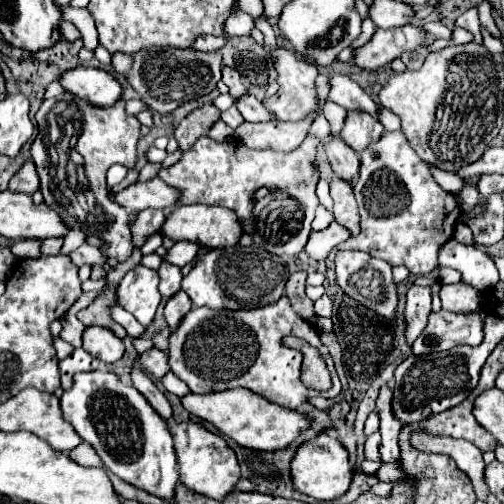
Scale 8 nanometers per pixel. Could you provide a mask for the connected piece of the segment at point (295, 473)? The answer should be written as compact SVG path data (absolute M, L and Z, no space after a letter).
M322 432L314 440L304 442L296 450L296 454L290 462L290 474L292 474L292 482L294 482L296 490L300 490L302 494L308 494L316 500L330 502L330 500L340 498L348 490L350 478L352 478L352 466L348 462L348 452L340 444L340 440Z

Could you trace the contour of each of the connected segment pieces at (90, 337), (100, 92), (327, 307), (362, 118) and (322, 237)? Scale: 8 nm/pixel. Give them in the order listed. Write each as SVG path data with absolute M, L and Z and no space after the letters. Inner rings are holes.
M90 326L84 330L82 340L84 340L84 350L104 364L114 364L124 354L122 340L108 328Z
M76 66L60 74L60 84L66 92L82 98L92 106L112 106L122 98L120 84L104 70Z
M324 294L322 298L318 298L318 300L314 302L314 312L316 312L318 316L330 316L330 312L332 312L332 300Z
M348 114L344 130L340 132L340 138L356 152L366 150L370 144L378 142L382 138L382 124L378 118L370 114Z
M332 222L328 228L318 230L318 232L310 232L310 238L304 246L306 254L314 260L324 260L332 248L336 248L340 242L344 242L350 236L350 232L344 226L338 226L336 222Z

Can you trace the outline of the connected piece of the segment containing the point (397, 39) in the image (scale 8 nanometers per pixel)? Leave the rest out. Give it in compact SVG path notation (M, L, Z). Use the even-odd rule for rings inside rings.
M406 24L394 30L378 28L368 44L356 50L354 64L366 70L378 70L384 64L390 64L402 52L410 50L424 50L432 36L414 24Z

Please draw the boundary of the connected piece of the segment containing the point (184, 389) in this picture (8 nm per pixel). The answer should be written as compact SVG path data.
M168 372L168 374L161 379L161 382L168 392L172 392L172 394L176 394L176 396L180 396L180 398L190 392L190 388L188 388L174 372Z

